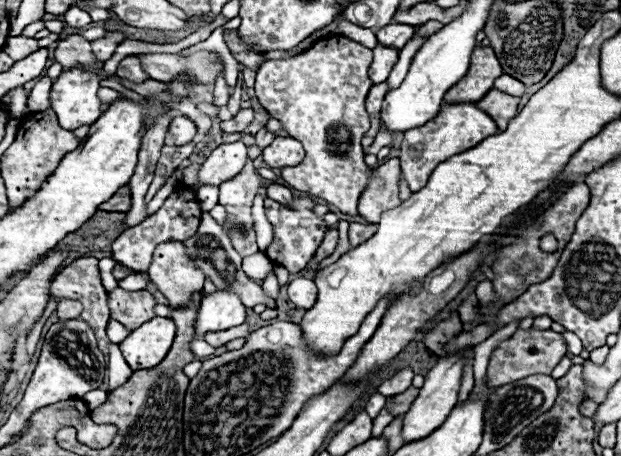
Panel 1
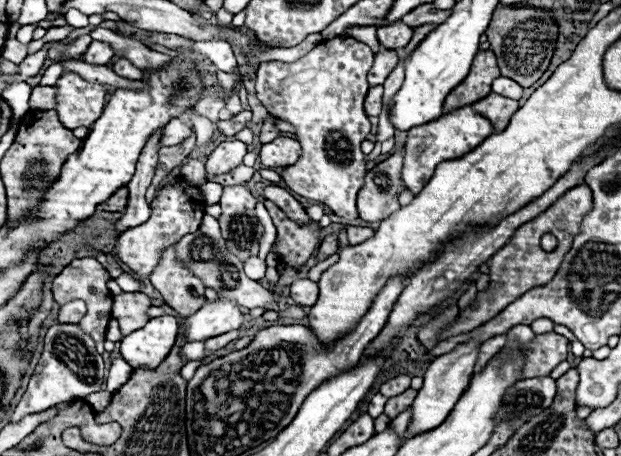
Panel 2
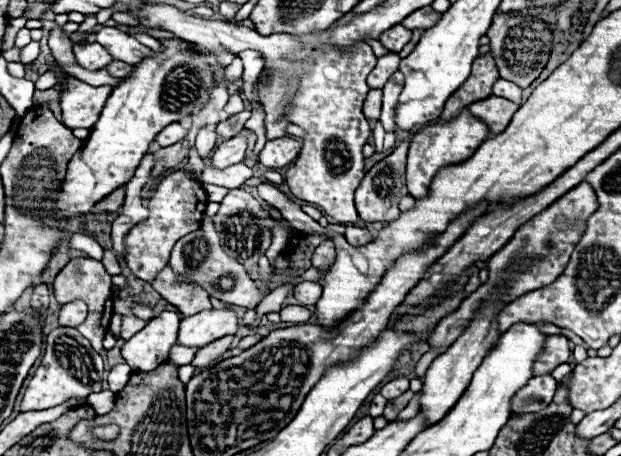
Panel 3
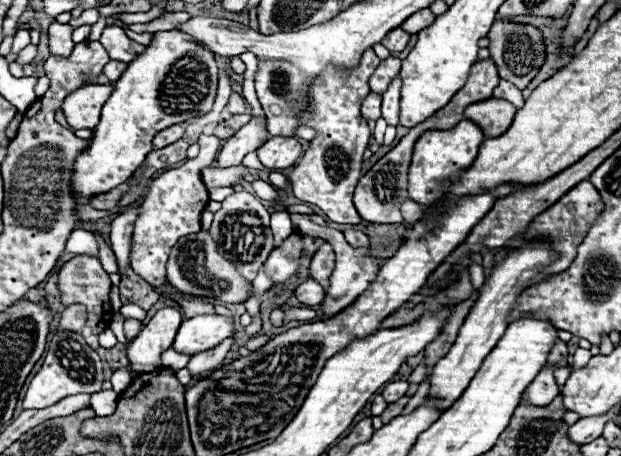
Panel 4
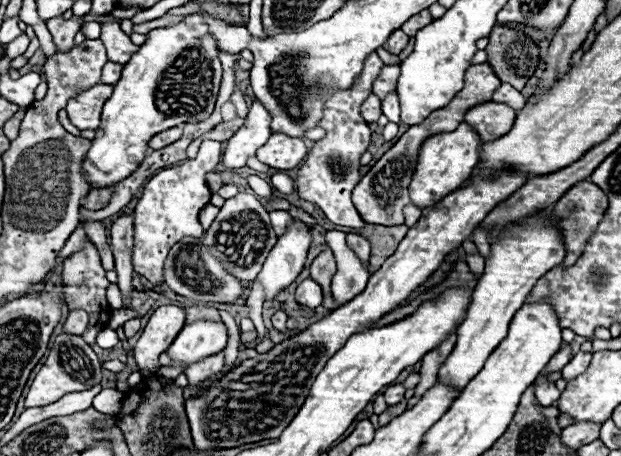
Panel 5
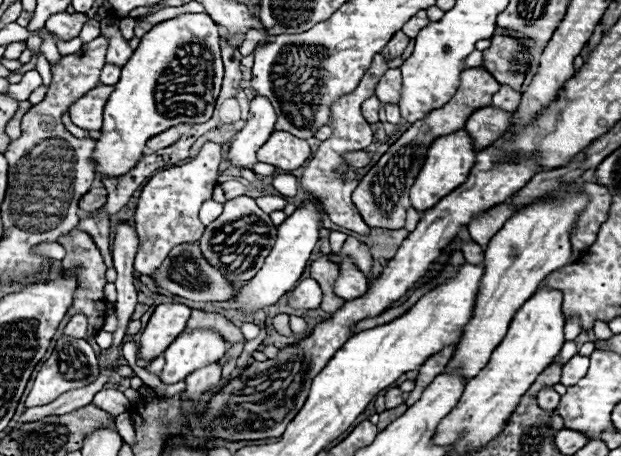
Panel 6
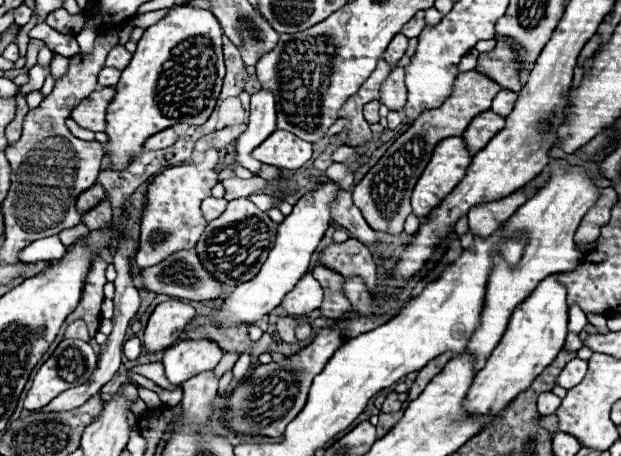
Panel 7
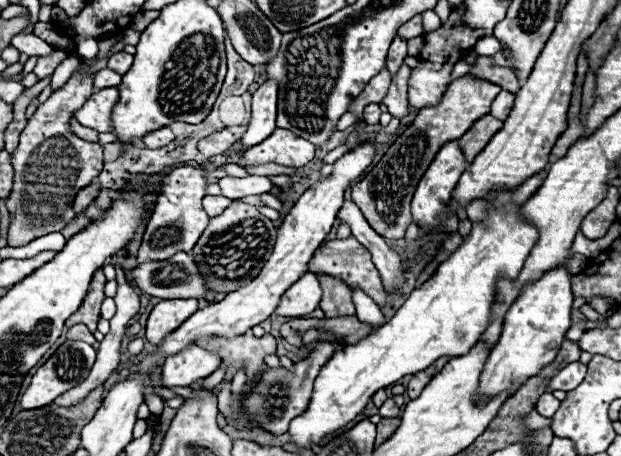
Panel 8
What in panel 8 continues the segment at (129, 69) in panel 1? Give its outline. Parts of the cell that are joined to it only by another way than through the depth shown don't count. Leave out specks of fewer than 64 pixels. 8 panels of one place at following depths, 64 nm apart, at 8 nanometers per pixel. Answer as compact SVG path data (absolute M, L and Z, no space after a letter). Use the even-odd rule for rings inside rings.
M104 68L100 72L96 72L96 80L94 80L94 86L96 90L102 90L102 88L112 88L112 86L118 86L122 80L120 74L112 72L110 68Z

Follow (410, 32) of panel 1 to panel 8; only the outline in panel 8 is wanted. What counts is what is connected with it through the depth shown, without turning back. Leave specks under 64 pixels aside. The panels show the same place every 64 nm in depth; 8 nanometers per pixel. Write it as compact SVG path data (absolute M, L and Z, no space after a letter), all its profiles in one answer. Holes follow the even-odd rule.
M396 36L394 42L392 42L392 46L390 46L388 60L386 60L386 68L388 68L388 72L390 72L392 76L396 76L398 68L404 64L404 58L406 58L406 56L408 56L408 54L406 54L406 40L400 38L400 36Z

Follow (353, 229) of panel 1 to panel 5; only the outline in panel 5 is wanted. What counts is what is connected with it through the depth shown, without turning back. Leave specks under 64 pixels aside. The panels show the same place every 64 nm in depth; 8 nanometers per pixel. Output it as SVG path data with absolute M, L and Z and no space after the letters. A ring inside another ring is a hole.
M348 234L346 244L348 244L348 248L352 248L356 252L356 256L360 258L360 262L364 266L368 266L368 260L370 260L370 244L368 244L368 240L362 238L362 236L358 236L358 234Z

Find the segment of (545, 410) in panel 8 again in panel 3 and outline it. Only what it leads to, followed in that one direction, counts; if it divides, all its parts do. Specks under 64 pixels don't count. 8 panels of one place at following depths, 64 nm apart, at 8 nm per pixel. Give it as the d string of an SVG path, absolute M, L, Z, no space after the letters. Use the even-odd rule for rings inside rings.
M550 374L534 376L514 396L514 400L512 400L514 402L512 404L512 416L518 414L518 412L538 412L538 410L546 408L554 398L556 388L558 388L558 382Z

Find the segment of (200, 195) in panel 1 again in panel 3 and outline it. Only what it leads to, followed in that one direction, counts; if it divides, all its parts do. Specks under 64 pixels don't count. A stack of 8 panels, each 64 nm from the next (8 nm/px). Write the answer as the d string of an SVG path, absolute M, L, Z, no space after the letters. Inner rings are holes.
M204 184L204 190L208 192L208 200L210 200L210 202L220 202L220 200L228 194L228 188L212 186L212 184Z

